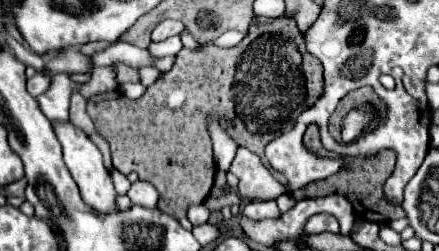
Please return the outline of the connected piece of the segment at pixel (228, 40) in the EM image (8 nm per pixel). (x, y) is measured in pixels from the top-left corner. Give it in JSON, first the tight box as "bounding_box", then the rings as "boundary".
{"bounding_box":[214,32,244,48],"boundary":[[[226,32],[226,34],[222,34],[214,44],[220,46],[220,48],[230,48],[230,46],[236,46],[242,38],[244,38],[242,32]]]}

